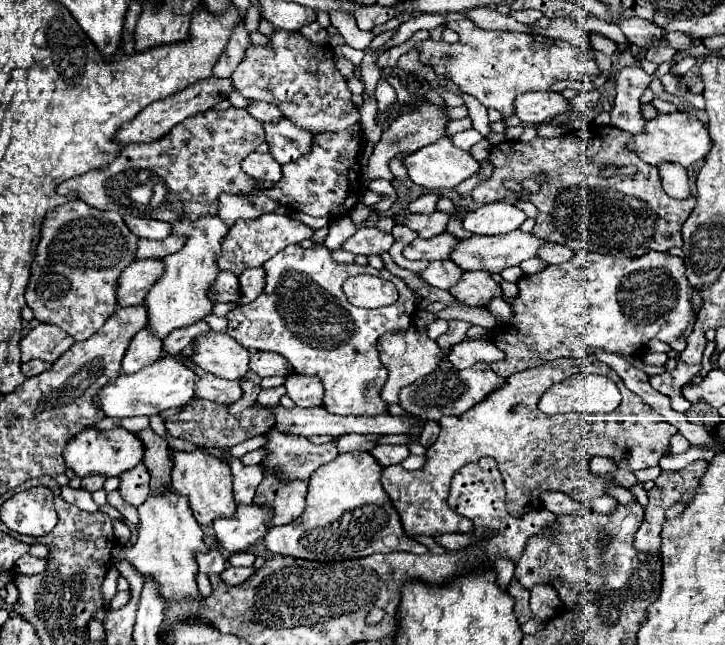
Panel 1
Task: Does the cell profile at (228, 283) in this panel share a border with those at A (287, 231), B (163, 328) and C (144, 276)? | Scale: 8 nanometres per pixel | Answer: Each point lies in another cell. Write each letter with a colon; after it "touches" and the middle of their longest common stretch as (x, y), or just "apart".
A: touches (229, 271)
B: touches (210, 287)
C: apart

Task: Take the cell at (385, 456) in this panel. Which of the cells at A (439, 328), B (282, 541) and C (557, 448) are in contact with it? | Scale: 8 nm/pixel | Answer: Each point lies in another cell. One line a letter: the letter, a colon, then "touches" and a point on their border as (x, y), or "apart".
A: apart
B: touches (375, 459)
C: touches (391, 465)

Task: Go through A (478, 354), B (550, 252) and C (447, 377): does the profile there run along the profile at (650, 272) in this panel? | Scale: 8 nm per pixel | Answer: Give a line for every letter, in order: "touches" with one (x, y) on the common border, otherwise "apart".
A: touches (499, 349)
B: touches (563, 262)
C: touches (495, 372)

